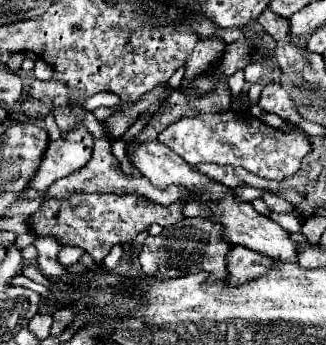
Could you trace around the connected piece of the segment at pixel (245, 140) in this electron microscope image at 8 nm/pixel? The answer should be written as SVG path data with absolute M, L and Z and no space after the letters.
M242 111L184 117L168 125L158 135L158 141L176 151L190 165L204 161L218 165L240 165L258 177L274 181L282 181L284 177L294 175L310 151L310 143L302 135L272 129L264 121Z

